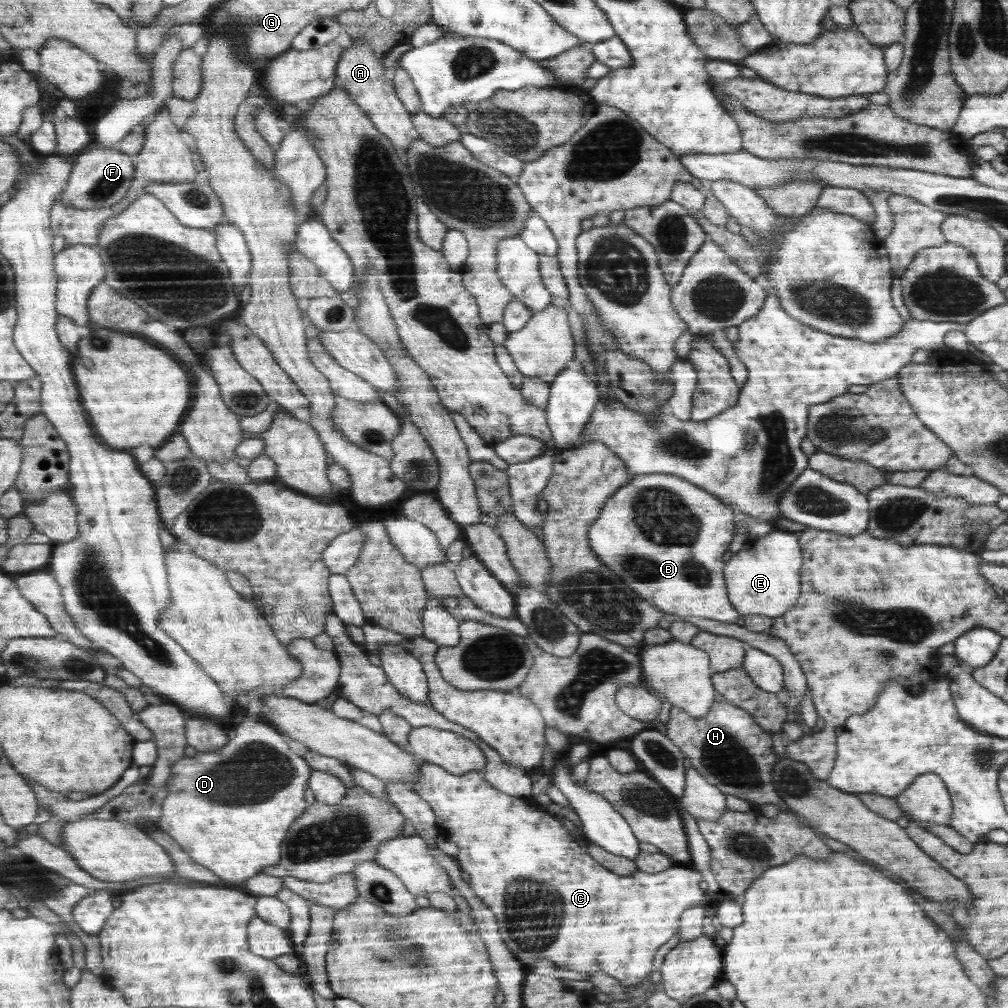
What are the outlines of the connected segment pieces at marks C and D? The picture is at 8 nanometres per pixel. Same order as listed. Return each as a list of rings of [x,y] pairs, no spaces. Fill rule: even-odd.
[[[420,761],[422,761],[422,770],[420,770],[422,773],[419,774],[419,780],[410,788],[430,804],[442,832],[458,845],[459,849],[455,860],[459,863],[461,870],[470,875],[470,883],[468,884],[474,889],[476,896],[495,914],[504,944],[510,948],[510,952],[524,964],[526,969],[530,969],[538,960],[550,960],[550,962],[556,962],[560,968],[566,968],[566,970],[576,970],[576,972],[586,972],[587,974],[606,973],[617,978],[627,989],[643,982],[644,976],[650,974],[652,960],[654,960],[658,948],[679,932],[679,920],[682,914],[691,906],[703,904],[705,900],[706,894],[700,888],[700,881],[703,880],[702,874],[690,865],[673,864],[668,870],[656,874],[648,874],[638,868],[630,876],[618,876],[618,874],[606,870],[607,867],[592,858],[587,850],[586,841],[574,837],[559,819],[547,812],[540,804],[534,804],[526,797],[514,797],[496,790],[489,782],[484,780],[479,771],[455,775],[451,771],[444,770],[436,763]]]
[[[243,718],[238,726],[231,726],[231,741],[217,751],[199,751],[195,757],[184,757],[175,766],[174,777],[168,782],[170,796],[163,806],[159,824],[197,863],[212,870],[219,878],[242,882],[254,877],[265,866],[280,860],[280,843],[290,832],[294,822],[306,812],[304,800],[309,782],[310,764],[288,746],[288,736],[270,728],[268,724]]]

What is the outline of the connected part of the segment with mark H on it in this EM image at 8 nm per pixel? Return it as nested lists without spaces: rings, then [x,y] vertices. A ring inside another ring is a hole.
[[[721,699],[706,716],[700,718],[694,718],[688,711],[672,707],[668,726],[662,727],[662,732],[679,746],[689,764],[708,784],[720,790],[721,794],[732,795],[760,806],[773,804],[780,811],[795,813],[783,802],[771,778],[776,762],[772,738],[748,711]]]

